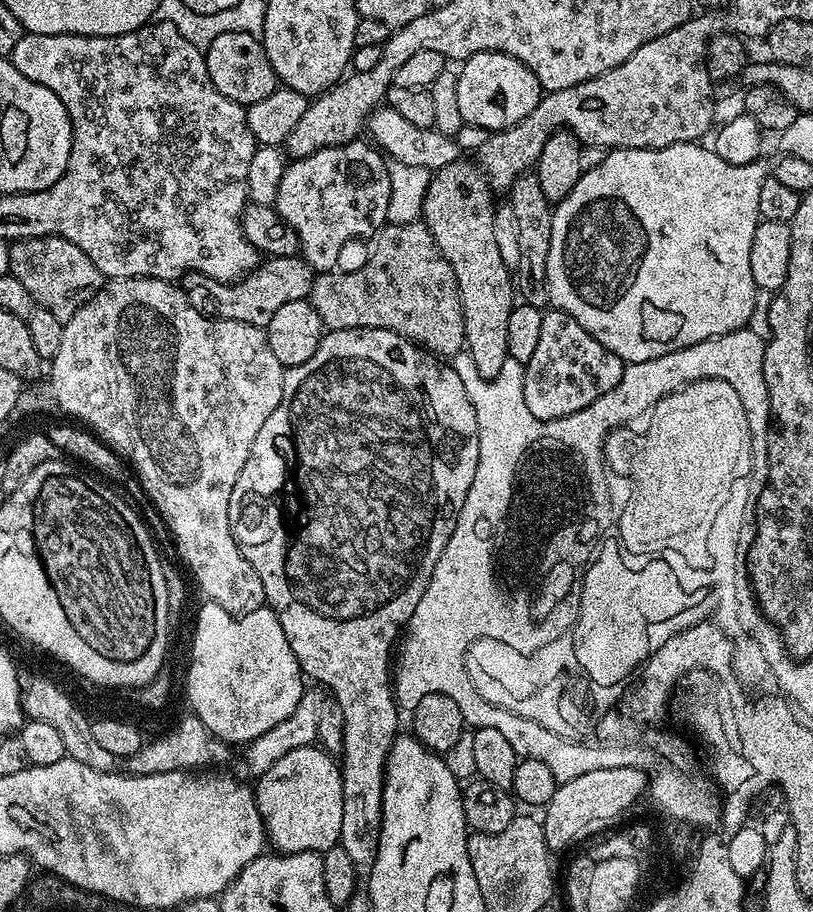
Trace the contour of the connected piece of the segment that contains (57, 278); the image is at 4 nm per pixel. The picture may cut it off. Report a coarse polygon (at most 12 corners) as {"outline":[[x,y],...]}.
{"outline":[[61,236],[20,238],[8,270],[59,320],[102,287]]}

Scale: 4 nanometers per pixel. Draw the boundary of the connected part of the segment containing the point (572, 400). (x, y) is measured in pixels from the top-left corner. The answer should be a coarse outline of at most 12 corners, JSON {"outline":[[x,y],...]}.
{"outline":[[548,310],[524,365],[539,420],[566,418],[622,382],[626,362]]}

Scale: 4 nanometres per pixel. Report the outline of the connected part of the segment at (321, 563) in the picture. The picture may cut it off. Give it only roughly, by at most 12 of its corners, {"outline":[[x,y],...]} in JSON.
{"outline":[[325,331],[232,536],[341,708],[339,847],[374,866],[390,657],[466,502],[462,378]]}

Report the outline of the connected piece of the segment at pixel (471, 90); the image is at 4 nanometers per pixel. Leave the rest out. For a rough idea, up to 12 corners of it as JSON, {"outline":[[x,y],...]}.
{"outline":[[474,54],[456,72],[464,123],[501,132],[538,106],[518,58]]}

